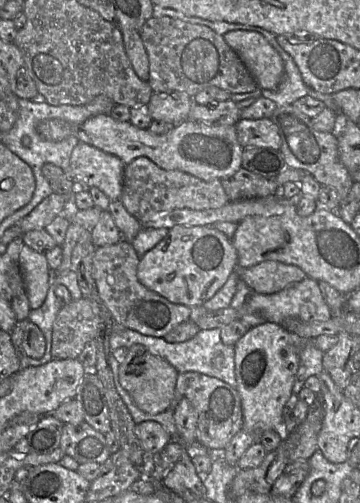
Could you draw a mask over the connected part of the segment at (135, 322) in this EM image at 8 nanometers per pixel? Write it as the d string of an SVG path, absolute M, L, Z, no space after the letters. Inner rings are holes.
M121 239L116 244L97 247L93 257L93 277L102 299L115 323L141 334L164 337L170 330L185 321L196 322L207 312L204 305L187 306L172 303L165 297L148 289L139 281L137 268L139 256L132 244Z

